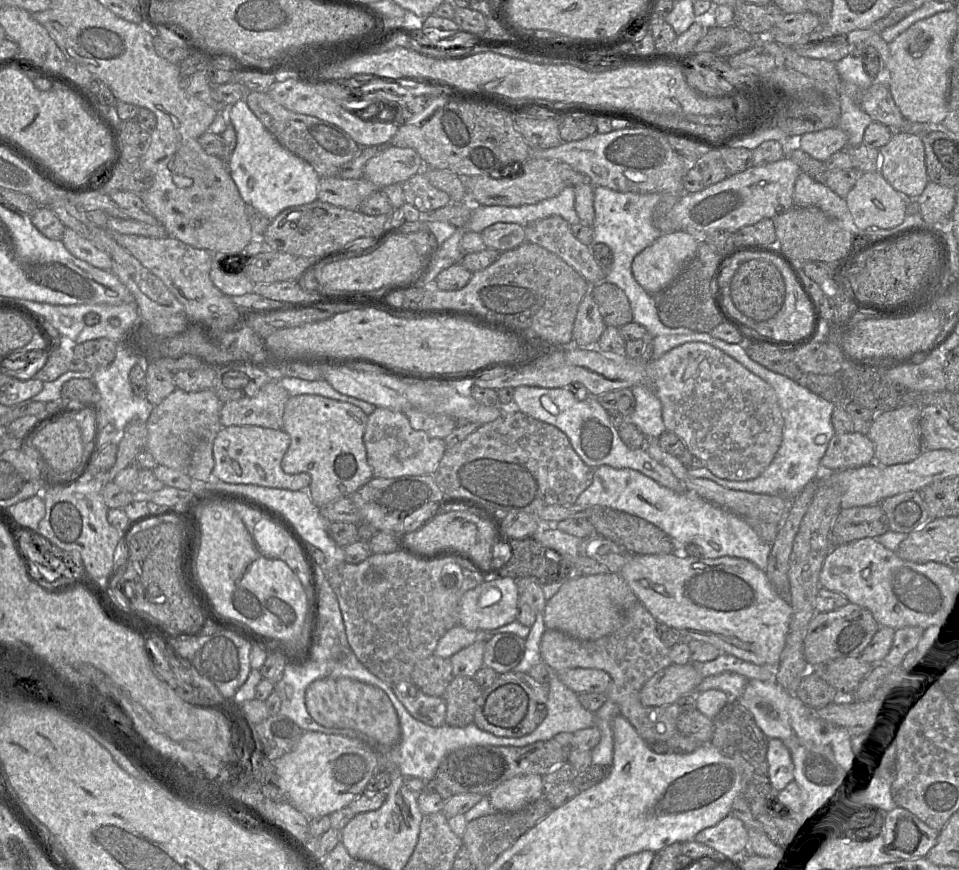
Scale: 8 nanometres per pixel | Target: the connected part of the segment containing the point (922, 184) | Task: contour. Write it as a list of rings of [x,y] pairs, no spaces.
[[[897,131],[893,133],[890,141],[879,149],[879,152],[879,172],[885,180],[900,194],[905,194],[910,199],[917,199],[929,182],[922,136]]]

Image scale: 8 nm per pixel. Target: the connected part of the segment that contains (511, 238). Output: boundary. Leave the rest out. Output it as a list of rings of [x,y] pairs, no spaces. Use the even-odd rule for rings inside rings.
[[[495,223],[482,232],[482,239],[488,249],[505,252],[517,248],[525,240],[524,227],[516,223]]]

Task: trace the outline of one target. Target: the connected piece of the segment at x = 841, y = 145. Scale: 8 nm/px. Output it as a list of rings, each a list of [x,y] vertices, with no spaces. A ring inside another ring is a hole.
[[[840,126],[801,135],[800,149],[812,158],[826,162],[835,152],[846,148],[848,136]]]

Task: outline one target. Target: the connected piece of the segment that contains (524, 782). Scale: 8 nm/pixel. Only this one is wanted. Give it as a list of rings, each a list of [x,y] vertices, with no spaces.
[[[528,774],[511,778],[489,795],[489,801],[497,812],[514,812],[544,796],[545,784],[543,777]]]

